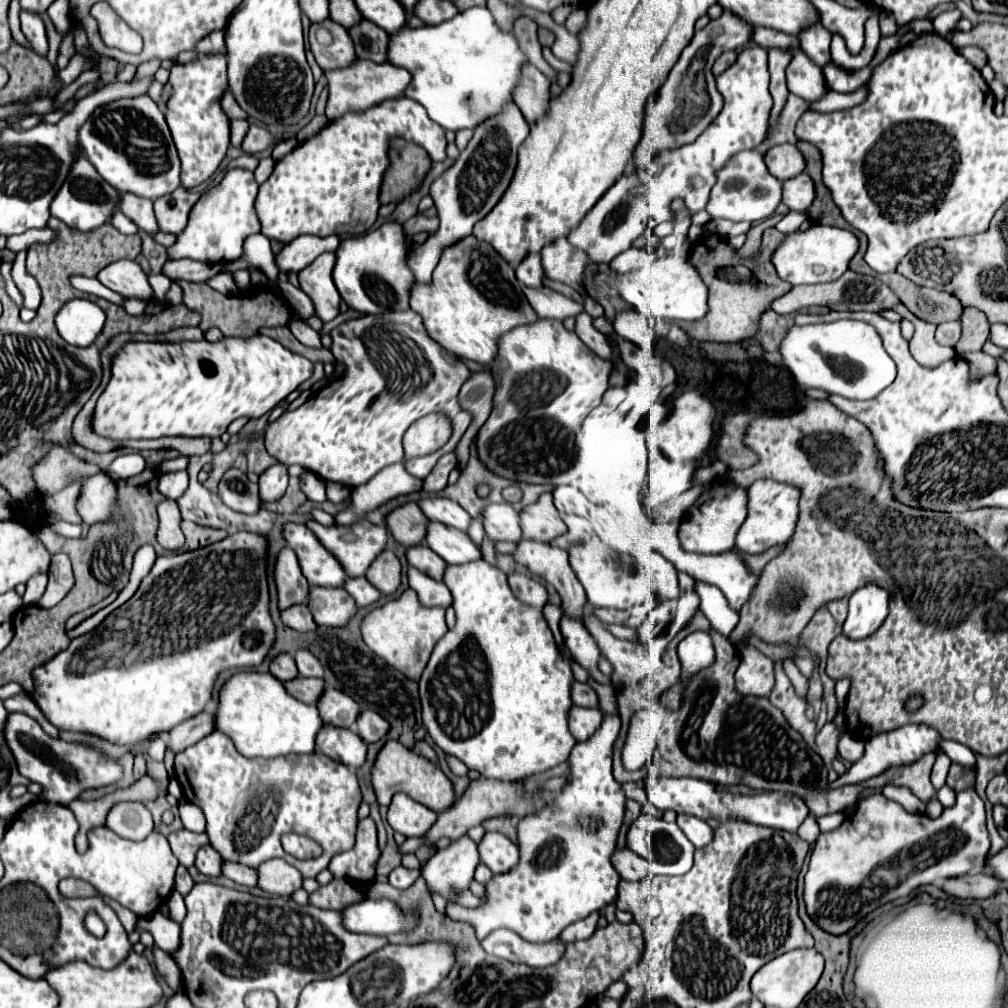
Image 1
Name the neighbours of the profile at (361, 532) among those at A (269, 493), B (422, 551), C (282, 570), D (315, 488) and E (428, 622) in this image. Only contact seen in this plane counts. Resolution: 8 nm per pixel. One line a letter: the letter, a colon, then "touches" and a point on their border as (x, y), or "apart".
A: apart
B: apart
C: apart
D: apart
E: apart

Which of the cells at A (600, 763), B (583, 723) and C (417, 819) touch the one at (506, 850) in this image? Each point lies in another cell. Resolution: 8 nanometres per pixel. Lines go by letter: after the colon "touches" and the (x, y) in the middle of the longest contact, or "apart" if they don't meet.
A: touches (517, 863)
B: apart
C: apart

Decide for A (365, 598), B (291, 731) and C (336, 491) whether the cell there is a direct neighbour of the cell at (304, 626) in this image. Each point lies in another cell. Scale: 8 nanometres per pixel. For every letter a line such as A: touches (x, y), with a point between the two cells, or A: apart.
A: apart
B: apart
C: apart

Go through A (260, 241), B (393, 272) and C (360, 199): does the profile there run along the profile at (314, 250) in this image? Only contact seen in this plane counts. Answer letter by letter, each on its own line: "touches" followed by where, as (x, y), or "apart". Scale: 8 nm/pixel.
A: touches (275, 262)
B: touches (339, 245)
C: touches (313, 234)

